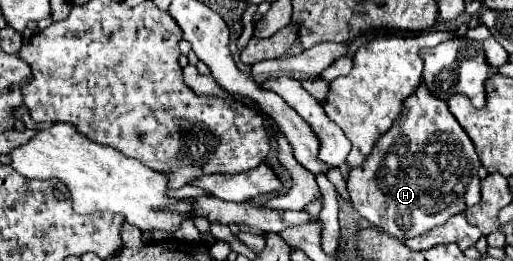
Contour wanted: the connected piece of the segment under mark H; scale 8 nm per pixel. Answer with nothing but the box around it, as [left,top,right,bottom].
[347,82,479,240]

